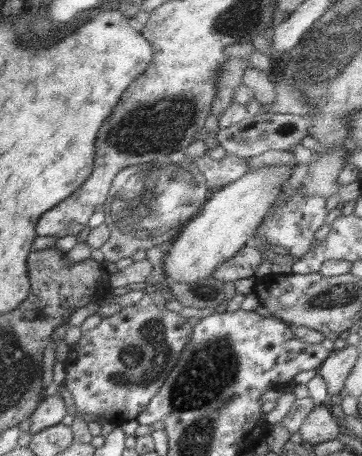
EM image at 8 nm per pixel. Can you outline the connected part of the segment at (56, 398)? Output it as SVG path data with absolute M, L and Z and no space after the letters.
M52 391L46 394L33 409L30 414L29 433L37 434L49 428L60 424L61 418L66 414L63 399L60 395L55 395Z

